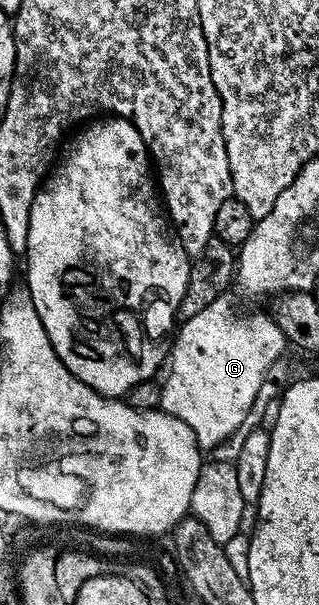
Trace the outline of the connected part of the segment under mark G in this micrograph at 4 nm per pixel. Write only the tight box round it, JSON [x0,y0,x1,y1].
[159,296,286,451]

